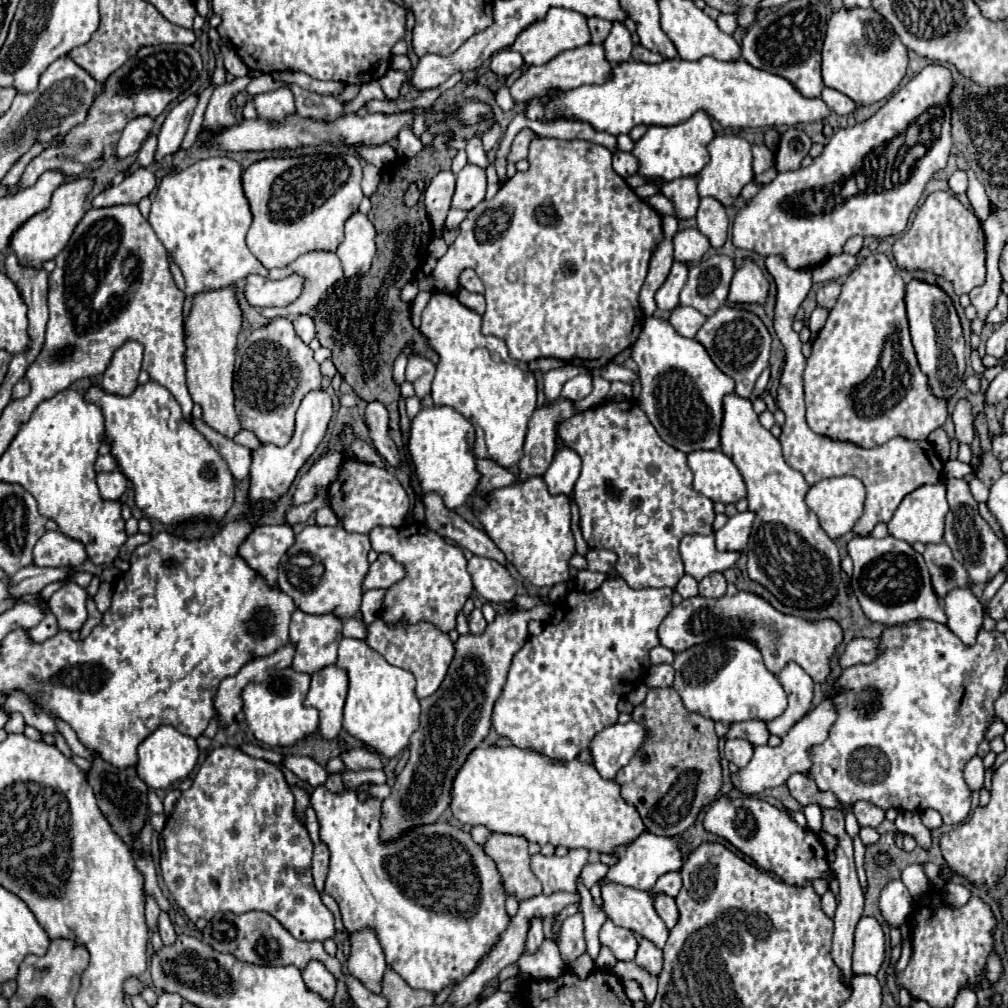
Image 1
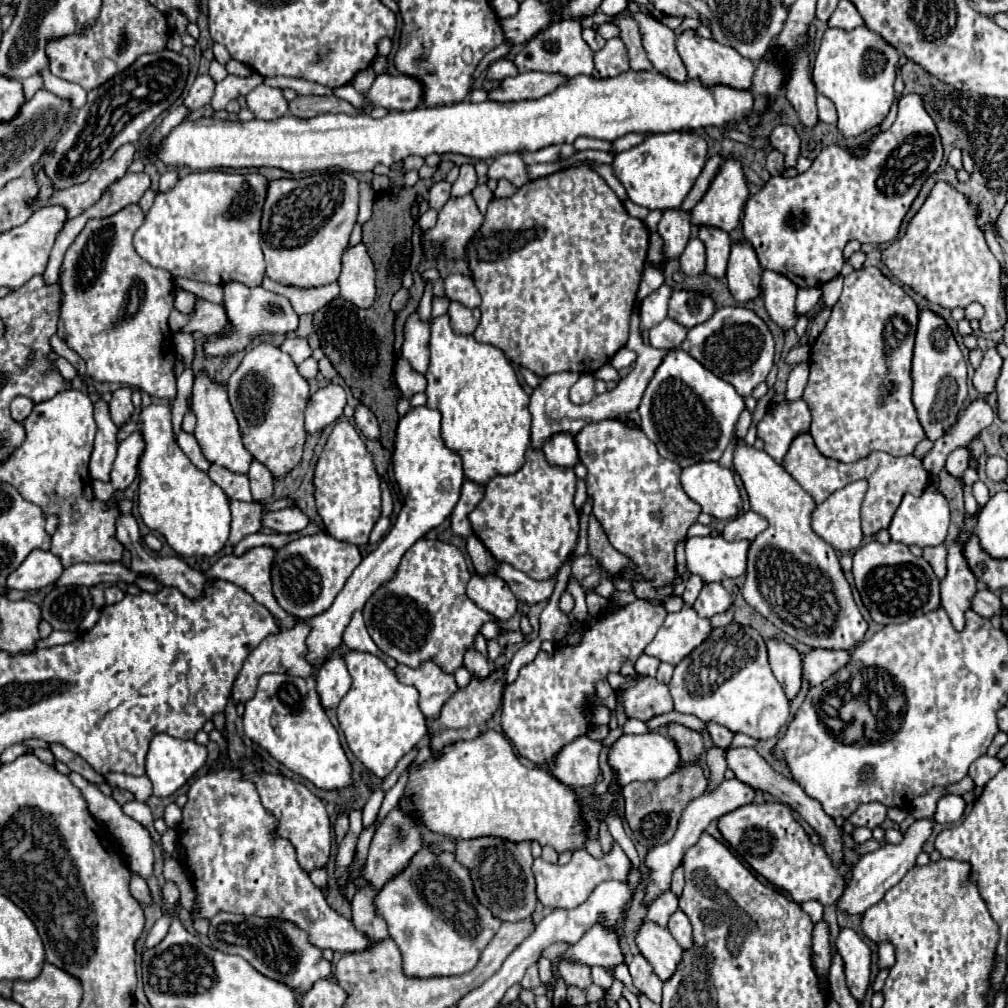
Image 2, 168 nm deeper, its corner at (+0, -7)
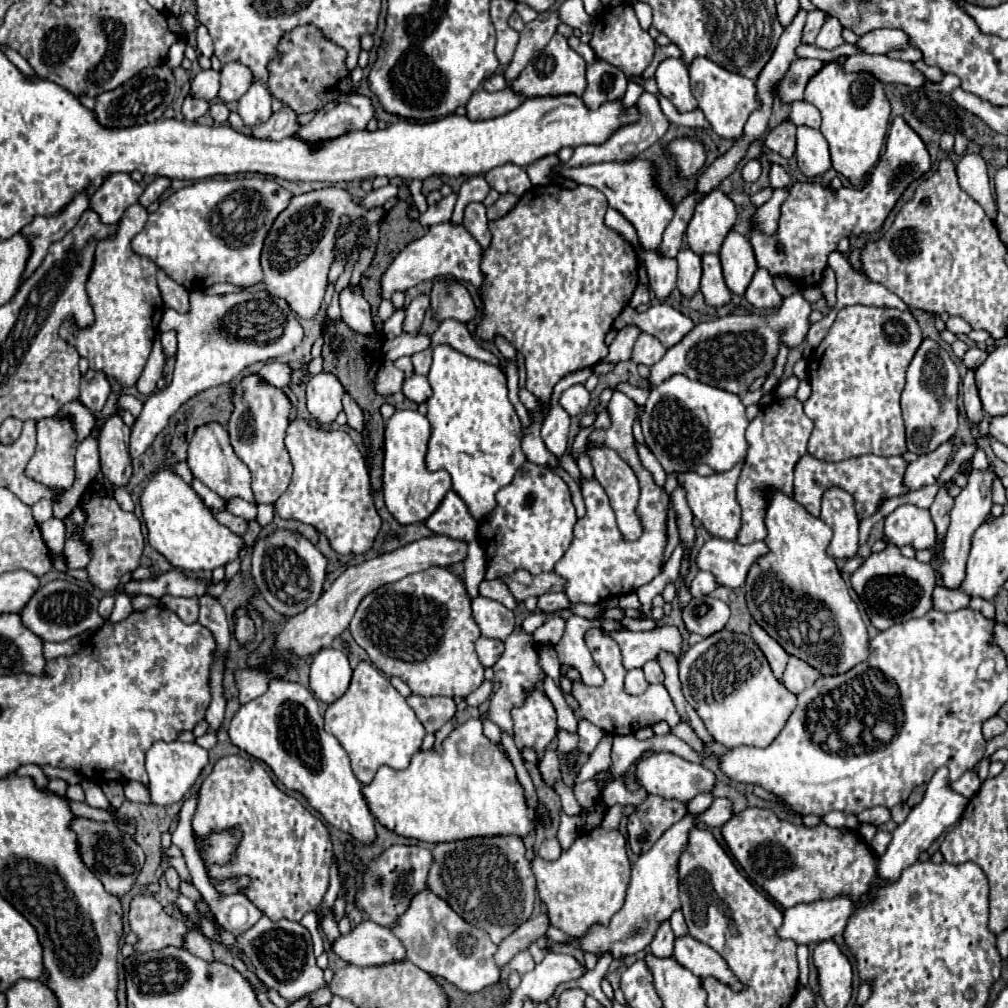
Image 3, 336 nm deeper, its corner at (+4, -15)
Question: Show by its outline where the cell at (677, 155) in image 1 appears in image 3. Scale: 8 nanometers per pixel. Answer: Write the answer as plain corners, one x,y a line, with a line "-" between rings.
632,161
632,163
598,163
598,165
586,165
586,167
566,167
556,165
550,169
550,183
556,183
558,177
572,179
578,185
590,185
598,191
602,191
608,199
608,205
616,211
620,211
636,229
640,247
644,251
654,251
662,243
662,233
668,227
668,223
674,217
672,205
664,199
660,189
654,185
654,171
648,161

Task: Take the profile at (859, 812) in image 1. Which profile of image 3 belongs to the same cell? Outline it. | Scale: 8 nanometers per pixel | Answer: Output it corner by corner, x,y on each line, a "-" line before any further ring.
870,807
870,809
864,809
860,815
858,815
860,823
872,823
872,825
882,825
890,819
890,809
886,807

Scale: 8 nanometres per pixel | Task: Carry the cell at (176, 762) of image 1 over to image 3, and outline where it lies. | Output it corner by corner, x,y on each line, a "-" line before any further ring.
182,741
154,743
152,749
146,753
146,771
150,777
152,803
170,805
170,803
182,801
182,797
190,791
190,787
196,783
200,771
206,765
208,765
208,751
196,743
182,743

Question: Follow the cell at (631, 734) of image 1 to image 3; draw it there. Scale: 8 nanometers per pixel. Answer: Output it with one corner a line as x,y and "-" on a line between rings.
654,753
638,763
636,779
650,795
660,795
664,799
678,799
678,801
692,801
700,793
710,793
716,785
716,775
702,767
700,763
690,763
674,753

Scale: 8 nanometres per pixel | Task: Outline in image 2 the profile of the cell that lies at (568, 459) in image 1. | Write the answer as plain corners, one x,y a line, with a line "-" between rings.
554,435
550,437
546,443
544,443
544,455
546,455
546,461
552,465
552,467
576,467
578,465
578,451
576,451
576,445
572,441
570,435

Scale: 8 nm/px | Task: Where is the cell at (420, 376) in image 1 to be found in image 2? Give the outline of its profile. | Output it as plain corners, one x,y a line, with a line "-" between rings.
412,313
406,321
406,341
402,347
402,357
410,363
410,367
426,375
428,365
430,365
430,355
428,355
428,323
422,323
416,313

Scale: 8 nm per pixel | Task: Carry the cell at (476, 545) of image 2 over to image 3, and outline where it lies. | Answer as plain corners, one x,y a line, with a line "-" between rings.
496,579
482,581
482,595
492,601
502,603
508,609
516,609
516,605
518,605
514,595
508,591
508,587
504,587
504,583
496,583

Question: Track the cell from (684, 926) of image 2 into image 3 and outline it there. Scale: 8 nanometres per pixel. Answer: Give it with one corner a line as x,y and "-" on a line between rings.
690,935
676,939
676,949
674,949
674,959
690,969
696,977
706,979
714,977
720,983
728,985
732,991
742,991
744,985
738,981
738,977
730,971
728,963
708,945
692,939

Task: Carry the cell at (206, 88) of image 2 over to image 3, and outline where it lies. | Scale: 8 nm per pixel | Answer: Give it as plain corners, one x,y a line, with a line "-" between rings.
208,69
208,71
200,71
192,79
190,93
206,101
214,101
218,97
218,87
220,87
220,73
214,69

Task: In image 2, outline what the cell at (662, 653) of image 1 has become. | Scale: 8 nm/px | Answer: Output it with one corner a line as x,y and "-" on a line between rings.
642,655
642,657
634,663
636,673
642,673
642,675
656,675
658,667
660,667
660,659
658,659
658,657
650,657
650,655

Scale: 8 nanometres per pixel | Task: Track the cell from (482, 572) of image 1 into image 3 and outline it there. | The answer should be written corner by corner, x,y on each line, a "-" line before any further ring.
476,597
472,601
472,615
480,627
482,637
506,641
506,637
514,631
514,613
508,611
502,603
492,599

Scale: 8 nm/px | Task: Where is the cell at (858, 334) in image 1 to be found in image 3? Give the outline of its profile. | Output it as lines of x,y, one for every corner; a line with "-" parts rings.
844,307
824,341
808,357
812,395
804,403
814,421
808,453
824,461
846,461
860,455
902,455
906,451
900,393
906,367
922,343
922,331
912,317
886,307

